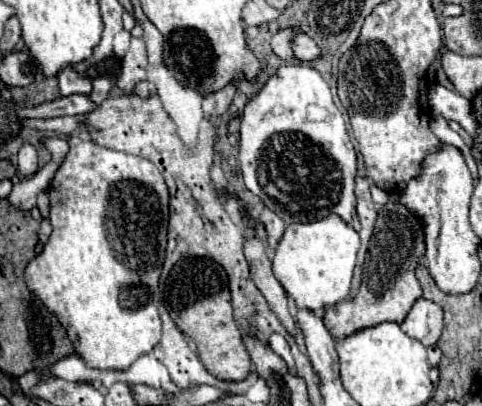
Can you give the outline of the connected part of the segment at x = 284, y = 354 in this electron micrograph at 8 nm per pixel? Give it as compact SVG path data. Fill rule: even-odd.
M272 334L272 336L268 338L268 346L286 362L288 370L294 370L294 360L292 360L292 354L290 354L290 346L288 346L288 342L284 340L284 336Z

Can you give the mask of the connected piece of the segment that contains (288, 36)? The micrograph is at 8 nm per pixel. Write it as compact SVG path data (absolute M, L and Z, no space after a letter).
M280 28L280 30L272 36L270 44L272 44L272 50L274 50L276 56L280 56L280 58L284 58L284 60L292 60L292 58L294 58L292 38L294 38L296 32L298 32L298 28Z

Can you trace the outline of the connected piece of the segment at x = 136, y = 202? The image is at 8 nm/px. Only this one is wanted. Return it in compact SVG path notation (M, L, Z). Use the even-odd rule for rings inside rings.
M72 136L68 140L70 152L56 170L54 178L50 180L48 186L48 198L50 198L50 224L52 224L52 234L36 258L30 260L30 264L24 270L24 280L30 292L60 320L64 330L68 332L70 342L74 344L76 354L90 366L90 368L100 368L100 370L128 370L130 364L140 356L150 352L158 342L160 342L160 328L162 320L158 314L158 302L160 302L160 290L158 290L158 280L162 272L162 262L164 262L164 252L166 252L166 226L168 226L168 186L158 172L158 168L152 162L146 162L144 158L134 158L132 154L122 154L118 150L110 150L104 146L98 146L92 140L80 140L78 136Z

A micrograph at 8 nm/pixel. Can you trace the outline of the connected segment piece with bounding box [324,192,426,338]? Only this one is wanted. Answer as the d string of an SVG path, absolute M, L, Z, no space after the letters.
M388 194L388 202L378 210L374 234L370 238L368 254L362 268L362 284L354 298L342 300L326 310L324 322L334 338L350 334L350 330L360 330L362 326L376 326L378 322L402 322L410 312L412 304L422 296L420 282L414 270L426 252L424 244L424 224L414 216L404 204L400 204L400 194Z

